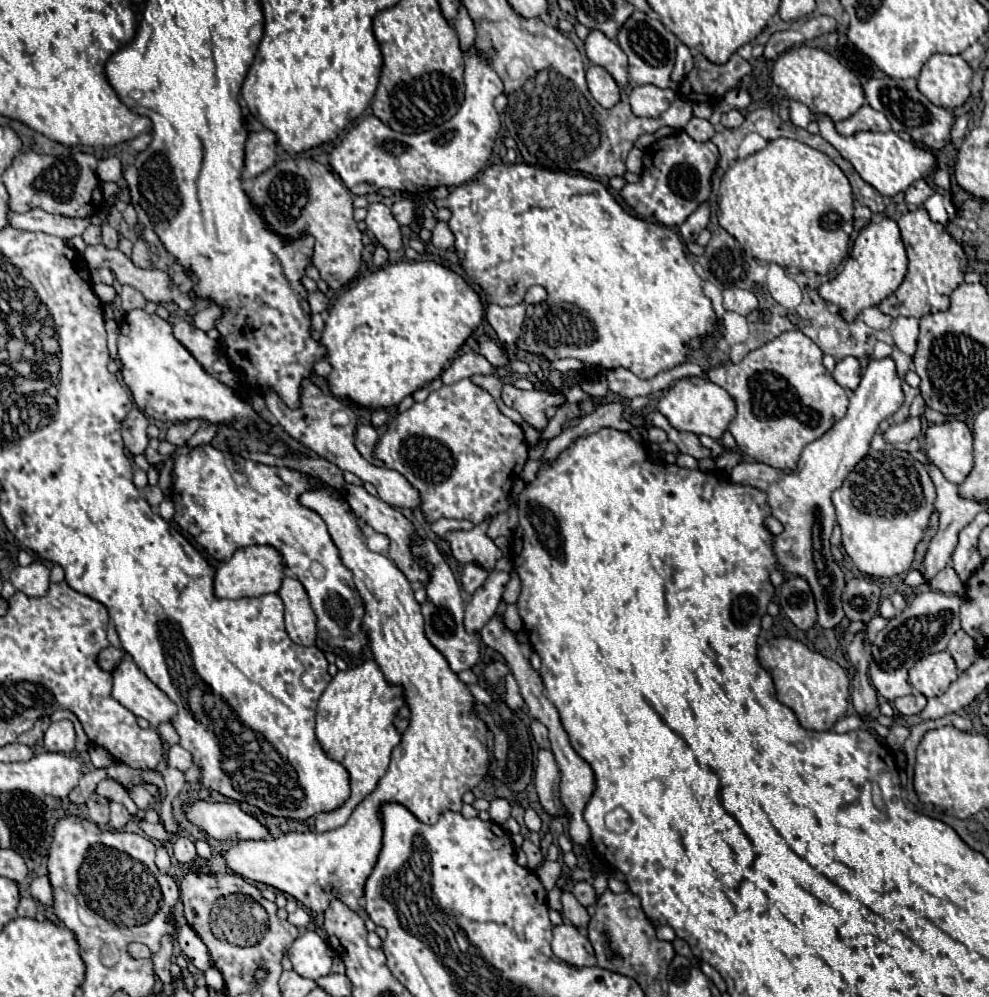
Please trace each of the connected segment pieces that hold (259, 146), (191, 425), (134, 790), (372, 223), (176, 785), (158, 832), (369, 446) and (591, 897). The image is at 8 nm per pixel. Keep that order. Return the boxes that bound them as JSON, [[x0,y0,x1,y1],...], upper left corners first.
[[242,131,276,179],[166,419,200,447],[130,785,152,809],[366,203,402,251],[162,767,186,801],[140,821,176,843],[355,424,384,467],[572,881,596,907]]

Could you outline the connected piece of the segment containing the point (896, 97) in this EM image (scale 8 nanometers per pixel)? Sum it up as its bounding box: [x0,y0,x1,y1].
[864,77,954,151]

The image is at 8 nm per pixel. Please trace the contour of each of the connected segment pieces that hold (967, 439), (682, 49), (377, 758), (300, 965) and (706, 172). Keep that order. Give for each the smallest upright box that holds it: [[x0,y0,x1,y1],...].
[[924,421,972,483],[672,43,694,83],[316,661,404,831],[288,931,334,981],[620,131,718,227]]

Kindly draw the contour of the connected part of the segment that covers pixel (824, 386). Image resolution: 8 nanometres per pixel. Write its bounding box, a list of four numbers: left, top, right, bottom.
[710,331,848,469]

